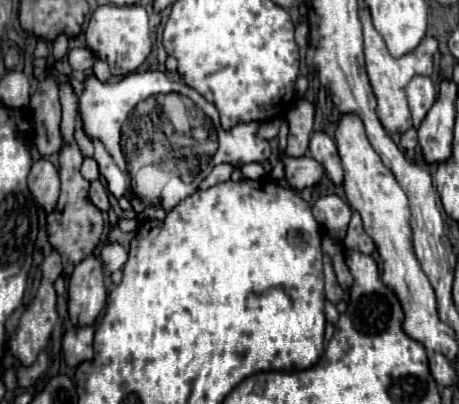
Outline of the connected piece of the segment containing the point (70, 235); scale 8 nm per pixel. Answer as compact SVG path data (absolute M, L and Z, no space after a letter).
M70 82L60 84L60 106L62 106L60 132L64 138L62 148L60 148L60 156L58 156L62 194L60 194L56 210L52 214L48 214L48 218L46 218L46 234L48 234L52 248L56 248L56 252L62 256L64 274L72 274L74 266L80 264L86 256L90 256L92 248L98 246L102 230L104 230L104 218L102 218L102 212L88 200L90 182L86 182L80 174L80 166L82 166L84 156L74 140L74 126L76 126L76 118L78 118L78 96L76 96Z

